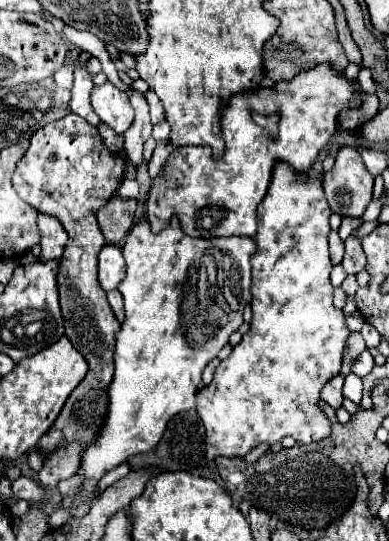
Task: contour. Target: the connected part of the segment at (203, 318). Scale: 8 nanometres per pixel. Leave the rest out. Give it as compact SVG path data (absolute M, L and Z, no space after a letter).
M142 216L137 225L133 225L133 229L129 231L129 235L125 237L123 241L123 247L121 247L121 253L127 261L127 277L119 283L119 291L125 299L125 321L117 333L117 345L115 345L115 377L109 385L109 407L107 407L107 423L103 423L101 431L99 431L99 439L95 439L95 443L87 445L83 455L81 455L81 465L79 465L79 473L81 473L81 479L91 479L91 481L99 481L105 473L109 473L111 469L115 469L117 465L125 463L131 455L137 455L137 453L145 453L149 449L153 449L159 439L163 437L163 431L169 423L171 417L175 417L177 413L181 411L189 411L189 409L195 409L195 393L197 393L197 387L201 385L201 373L203 369L207 367L207 363L211 359L217 357L217 353L223 349L223 345L227 345L229 341L229 335L233 331L237 331L243 323L243 309L245 305L251 301L251 255L255 253L255 241L251 237L221 237L221 239L193 239L193 237L187 237L183 231L181 231L181 225L179 225L179 219L173 217L171 225L167 229L163 229L161 233L153 233L151 231L148 220L145 216Z

